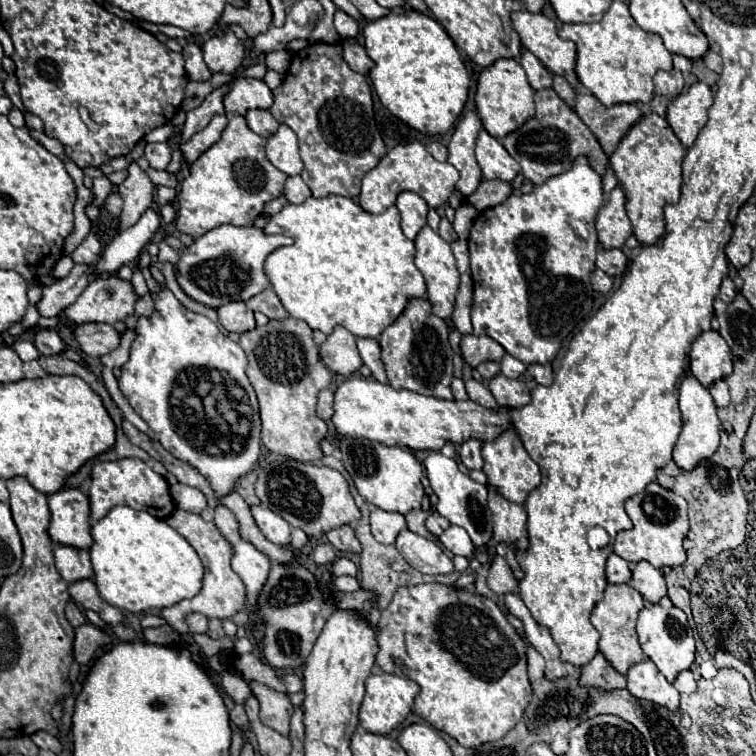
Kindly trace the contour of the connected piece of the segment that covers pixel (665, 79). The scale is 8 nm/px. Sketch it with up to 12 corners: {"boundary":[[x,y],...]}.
{"boundary":[[677,69],[659,71],[655,91],[677,97],[683,89],[683,75]]}

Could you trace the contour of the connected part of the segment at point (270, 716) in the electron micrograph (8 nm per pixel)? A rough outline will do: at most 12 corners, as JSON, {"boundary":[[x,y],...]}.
{"boundary":[[257,681],[251,691],[261,703],[261,721],[289,735],[289,697]]}

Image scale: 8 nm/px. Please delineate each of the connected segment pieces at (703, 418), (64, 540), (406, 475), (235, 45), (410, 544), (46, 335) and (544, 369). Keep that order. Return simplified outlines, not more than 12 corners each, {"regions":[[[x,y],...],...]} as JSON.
{"regions":[[[691,375],[679,385],[683,431],[673,461],[693,471],[719,447],[709,391]],[[79,489],[49,495],[49,537],[91,547],[89,499]],[[343,439],[357,491],[385,511],[421,509],[423,465],[403,447]],[[231,31],[203,45],[211,73],[231,75],[245,47]],[[403,531],[395,541],[421,573],[453,573],[453,561],[433,541]],[[37,329],[33,343],[41,355],[65,349],[53,329]],[[527,365],[539,385],[553,383],[553,371],[549,365]]]}

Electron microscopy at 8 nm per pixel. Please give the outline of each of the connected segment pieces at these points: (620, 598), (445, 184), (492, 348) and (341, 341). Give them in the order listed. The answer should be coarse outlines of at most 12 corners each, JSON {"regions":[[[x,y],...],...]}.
{"regions":[[[609,585],[591,613],[599,651],[621,675],[645,661],[631,585]],[[425,144],[393,147],[365,173],[359,205],[383,213],[401,191],[429,207],[451,197],[459,173]],[[463,335],[469,367],[501,361],[505,349],[489,335]],[[335,327],[319,347],[327,369],[343,377],[363,365],[355,335]]]}

